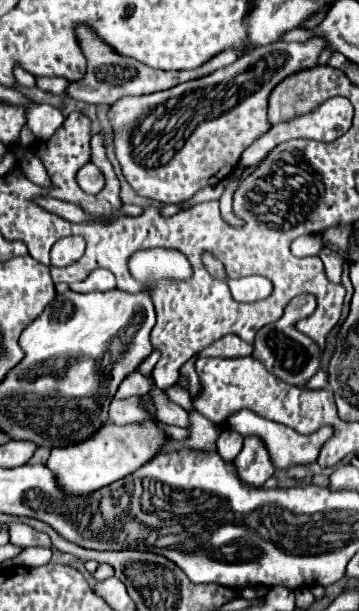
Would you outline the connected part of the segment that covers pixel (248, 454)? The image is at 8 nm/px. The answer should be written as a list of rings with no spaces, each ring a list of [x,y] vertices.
[[[247,436],[241,454],[235,458],[235,466],[239,478],[249,486],[263,486],[269,476],[273,476],[275,468],[269,458],[269,452],[261,438]]]

